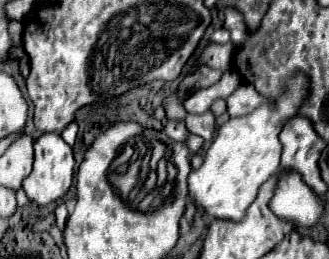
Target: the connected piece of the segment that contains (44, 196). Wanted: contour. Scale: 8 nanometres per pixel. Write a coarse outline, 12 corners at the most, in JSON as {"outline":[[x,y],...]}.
{"outline":[[59,133],[35,141],[23,179],[31,201],[47,205],[71,187],[73,149]]}

